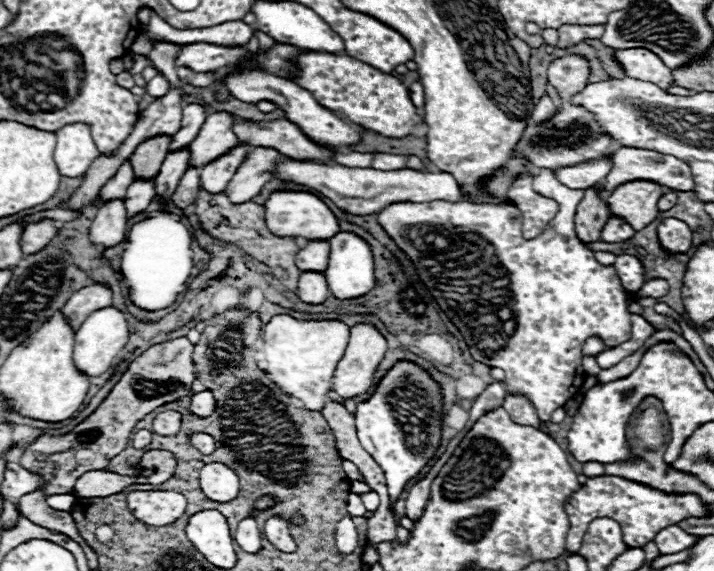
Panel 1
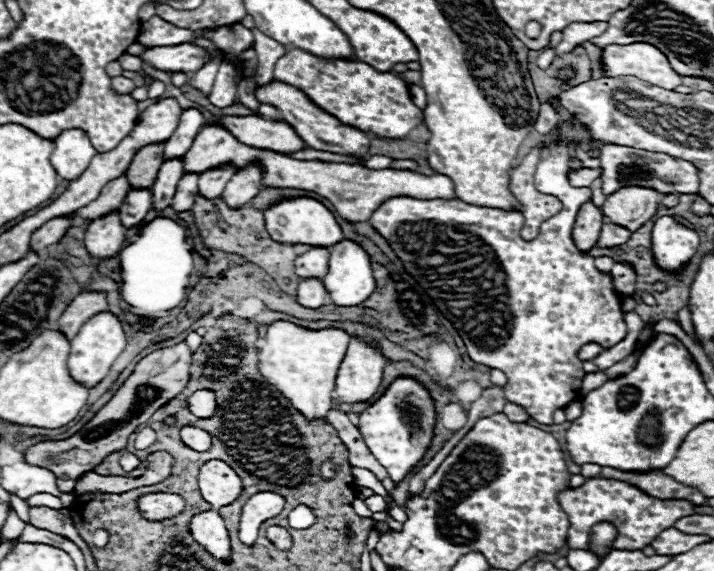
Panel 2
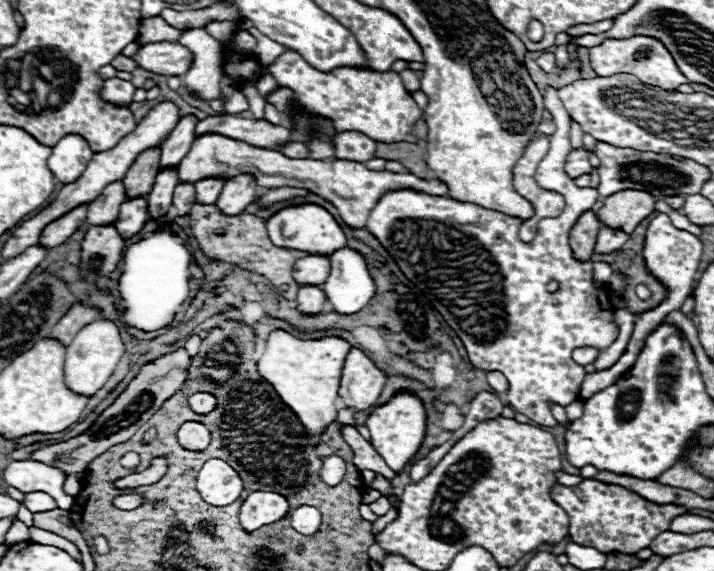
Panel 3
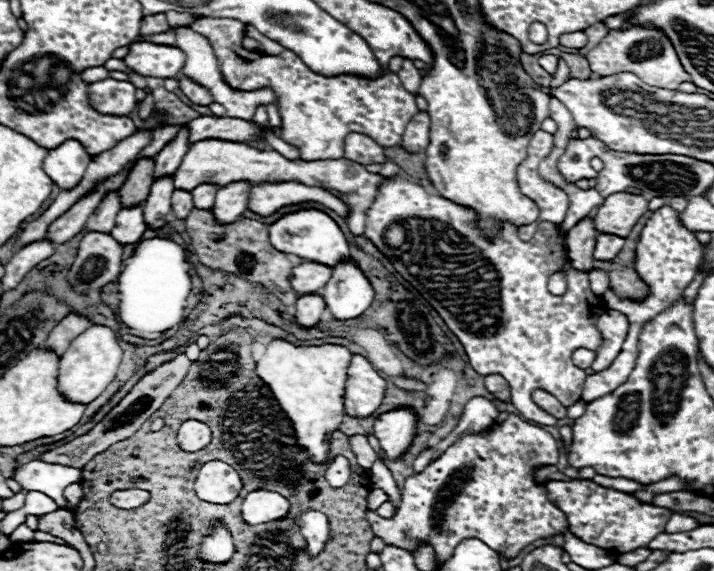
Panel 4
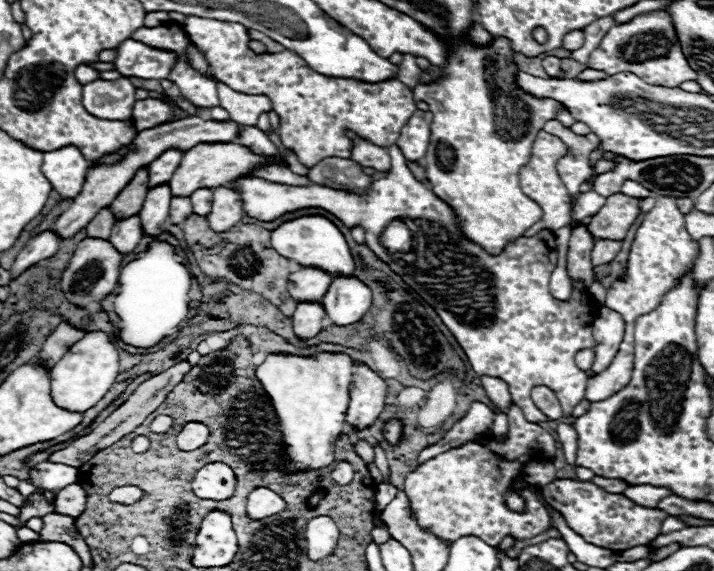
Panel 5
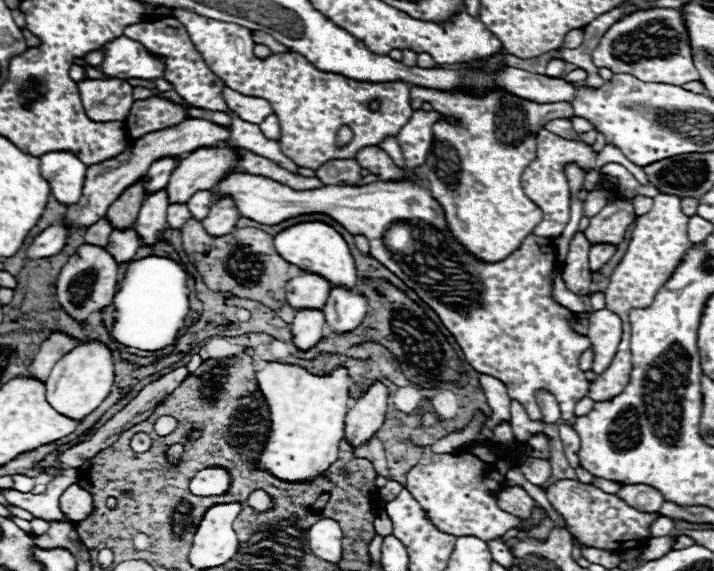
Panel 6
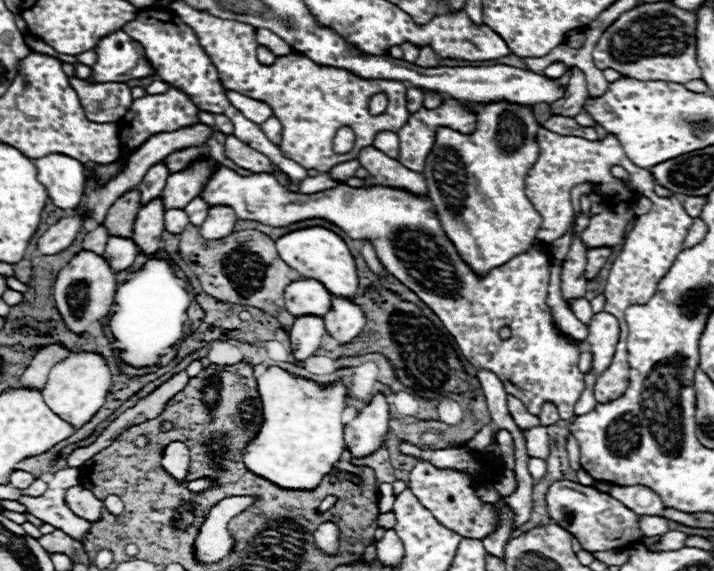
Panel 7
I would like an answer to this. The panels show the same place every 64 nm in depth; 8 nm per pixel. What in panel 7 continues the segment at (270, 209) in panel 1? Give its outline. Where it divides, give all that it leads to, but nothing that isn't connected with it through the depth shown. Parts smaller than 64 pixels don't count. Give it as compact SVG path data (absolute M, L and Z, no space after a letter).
M310 226L302 230L288 232L276 240L276 250L284 262L298 270L304 278L314 278L322 282L330 294L350 298L354 300L358 292L358 274L354 266L354 258L346 246L346 242L332 230L322 228L322 226Z

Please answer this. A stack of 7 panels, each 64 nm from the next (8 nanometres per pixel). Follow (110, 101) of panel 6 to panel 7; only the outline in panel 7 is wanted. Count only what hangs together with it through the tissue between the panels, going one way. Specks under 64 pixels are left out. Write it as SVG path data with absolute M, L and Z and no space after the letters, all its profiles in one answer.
M70 78L72 88L78 92L78 98L86 110L86 118L92 122L118 122L130 108L132 96L130 96L130 86L124 82L100 82L92 84L80 78Z

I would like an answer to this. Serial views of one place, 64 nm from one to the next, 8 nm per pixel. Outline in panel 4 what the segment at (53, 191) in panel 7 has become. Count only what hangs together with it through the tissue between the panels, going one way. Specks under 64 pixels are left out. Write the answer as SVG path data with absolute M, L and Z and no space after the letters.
M68 140L48 152L48 156L44 158L44 172L62 190L74 188L82 180L90 160L92 156L86 152L86 148L80 142Z

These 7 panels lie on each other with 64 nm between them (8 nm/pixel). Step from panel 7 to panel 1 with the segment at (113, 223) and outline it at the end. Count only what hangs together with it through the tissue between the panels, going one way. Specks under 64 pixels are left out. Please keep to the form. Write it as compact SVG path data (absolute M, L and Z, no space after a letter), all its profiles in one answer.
M156 136L156 138L148 138L148 140L140 142L140 146L136 146L136 150L130 158L134 176L136 178L154 178L170 150L170 142L172 142L172 136Z

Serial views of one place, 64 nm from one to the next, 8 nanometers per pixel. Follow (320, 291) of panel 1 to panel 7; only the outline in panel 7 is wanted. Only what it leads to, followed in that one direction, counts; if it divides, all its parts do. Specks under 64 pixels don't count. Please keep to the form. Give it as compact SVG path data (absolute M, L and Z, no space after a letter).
M306 314L304 318L296 318L290 330L290 346L296 360L310 358L322 344L324 334L324 318L316 318Z

